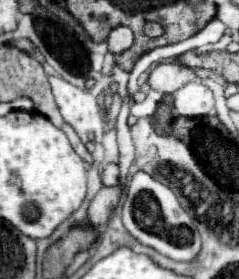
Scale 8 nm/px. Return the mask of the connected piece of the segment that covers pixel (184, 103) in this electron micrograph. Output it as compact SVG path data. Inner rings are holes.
M198 81L186 83L176 93L172 93L172 97L174 97L176 115L206 117L214 113L214 95L208 87L204 87Z

